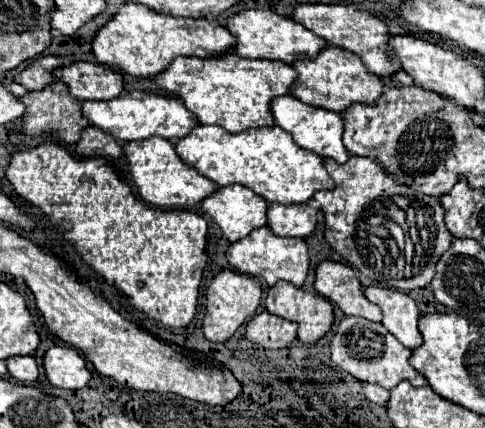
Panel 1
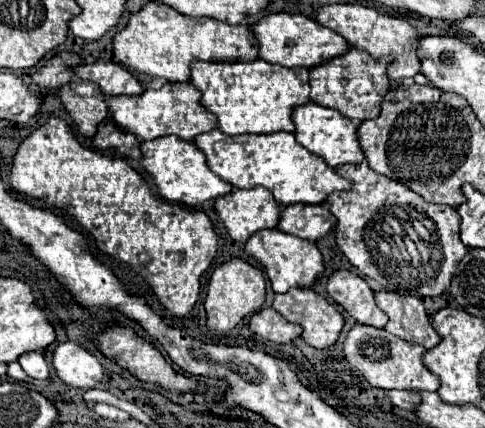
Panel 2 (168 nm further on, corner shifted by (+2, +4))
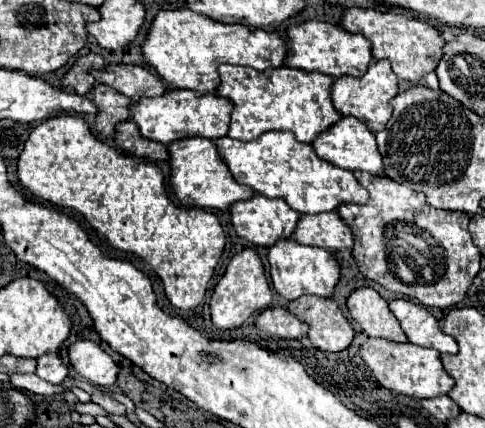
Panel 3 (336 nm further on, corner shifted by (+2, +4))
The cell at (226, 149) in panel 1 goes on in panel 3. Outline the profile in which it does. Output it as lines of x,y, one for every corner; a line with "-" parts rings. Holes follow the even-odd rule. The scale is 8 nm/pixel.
266,132
252,142
238,142
224,136
216,140
216,146
238,184
246,184
268,198
282,198
300,214
334,212
342,204
368,202
366,188
362,188
352,172
318,158
312,144
298,142
290,132

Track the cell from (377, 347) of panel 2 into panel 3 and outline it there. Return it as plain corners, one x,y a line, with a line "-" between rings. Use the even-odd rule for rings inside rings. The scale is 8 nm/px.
368,338
360,346
360,356
366,366
374,372
374,378
388,390
406,394
412,398
436,398
444,396
454,388
454,378
444,370
440,352
414,346
414,344
396,344
384,338

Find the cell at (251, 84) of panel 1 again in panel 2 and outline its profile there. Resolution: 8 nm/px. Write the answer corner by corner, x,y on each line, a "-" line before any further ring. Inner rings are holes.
262,58
252,62
202,62
194,60
190,64
190,84
194,84
202,92
202,108
216,114
218,130
224,134
270,134
270,132
294,132
294,124
290,120
290,112
294,106
310,102
310,84
308,84
308,68
286,68
278,64
268,64

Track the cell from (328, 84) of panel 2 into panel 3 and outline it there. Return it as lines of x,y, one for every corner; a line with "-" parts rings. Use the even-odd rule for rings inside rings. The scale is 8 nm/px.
374,60
368,68
368,72
362,78
352,78
352,76
342,76
336,78
332,84
332,102
334,106
346,114
354,116
358,120
364,120
372,132
380,132
386,122
392,116
392,98
398,94
398,78
390,68
388,60

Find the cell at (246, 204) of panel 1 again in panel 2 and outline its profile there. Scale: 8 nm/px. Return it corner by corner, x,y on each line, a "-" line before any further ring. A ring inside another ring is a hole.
254,186
250,190
234,188
234,192
216,198
214,208
230,238
242,244
258,230
276,228
280,214
280,206
262,186

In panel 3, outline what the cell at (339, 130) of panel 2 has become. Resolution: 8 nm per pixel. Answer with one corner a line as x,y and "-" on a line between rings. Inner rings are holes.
344,116
338,124
334,124
334,128
328,128
324,134
320,134
314,140
314,150
322,160
328,160
334,166
346,168
350,172
368,172
372,176
384,176
384,164
382,164
382,156
378,152
378,144
376,144
376,136
370,132
370,128
354,118
354,116

